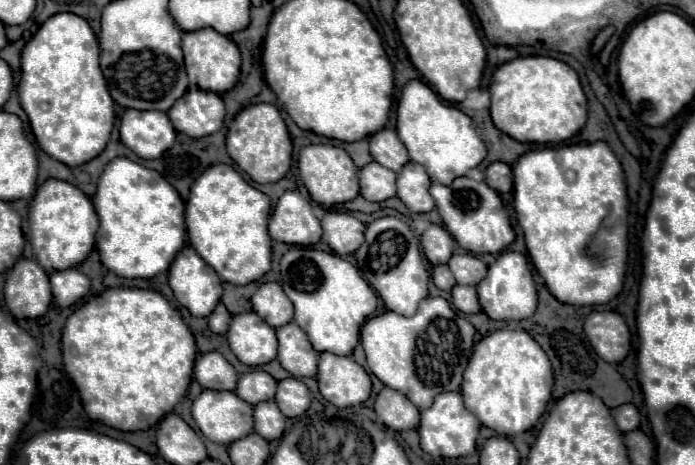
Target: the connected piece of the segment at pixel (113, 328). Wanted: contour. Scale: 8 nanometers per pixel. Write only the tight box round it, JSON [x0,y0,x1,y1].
[61,288,197,432]

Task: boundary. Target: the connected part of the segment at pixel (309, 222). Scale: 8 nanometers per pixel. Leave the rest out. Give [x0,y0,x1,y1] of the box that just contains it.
[269,190,321,246]

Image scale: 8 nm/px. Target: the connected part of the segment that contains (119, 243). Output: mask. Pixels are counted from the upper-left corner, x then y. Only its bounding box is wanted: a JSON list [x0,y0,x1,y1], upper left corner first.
[93,158,185,278]

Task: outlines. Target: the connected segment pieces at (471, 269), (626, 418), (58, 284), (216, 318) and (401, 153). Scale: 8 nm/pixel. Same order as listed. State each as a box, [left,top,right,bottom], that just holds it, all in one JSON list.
[[447,254,487,286],[611,404,639,432],[51,268,89,306],[209,304,231,334],[369,128,409,172]]

